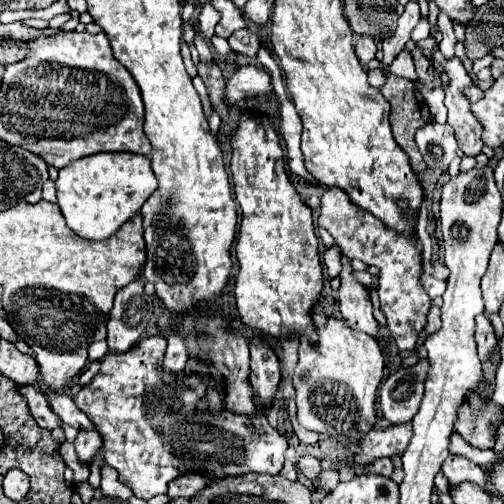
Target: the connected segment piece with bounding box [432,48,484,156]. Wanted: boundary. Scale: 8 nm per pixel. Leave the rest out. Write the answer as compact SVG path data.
M440 48L432 50L432 64L442 66L444 74L450 78L446 86L446 108L448 108L448 124L456 132L456 140L460 150L466 156L478 156L482 154L484 142L482 142L482 124L476 120L470 108L470 100L466 98L466 88L472 86L472 80L462 64L460 58L444 58Z

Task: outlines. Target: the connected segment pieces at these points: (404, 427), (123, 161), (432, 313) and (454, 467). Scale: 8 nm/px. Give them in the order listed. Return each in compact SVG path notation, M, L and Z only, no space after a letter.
M378 418L376 426L360 442L360 452L354 464L370 464L384 456L402 456L412 440L412 422L390 424L386 418Z
M92 154L60 170L56 180L58 206L66 224L86 240L112 238L134 214L140 212L146 198L158 188L150 160L140 154Z
M431 306L428 312L428 322L424 327L424 330L420 333L418 338L417 346L423 344L426 338L436 332L441 327L441 311L437 306Z
M448 456L448 460L444 460L444 464L442 464L442 472L448 478L448 482L454 486L458 486L462 482L470 482L480 488L486 488L486 482L488 482L486 470L476 466L474 462L470 462L464 456Z

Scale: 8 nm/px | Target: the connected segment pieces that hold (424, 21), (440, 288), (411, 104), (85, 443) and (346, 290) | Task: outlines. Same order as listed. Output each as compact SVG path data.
M422 16L420 22L416 24L416 28L412 30L412 40L422 40L422 38L428 38L430 36L430 22L428 22L428 16Z
M422 274L420 276L420 282L424 286L424 290L428 292L428 296L434 300L436 296L442 296L444 290L446 290L446 282L444 280L438 280L434 276L428 276L428 274Z
M386 72L386 82L380 88L384 98L390 102L390 124L394 140L400 144L400 148L410 156L410 166L414 172L424 172L426 164L420 156L420 150L414 142L414 132L432 122L432 116L428 112L426 102L418 96L416 88L410 80L394 76L392 72Z
M78 432L74 448L76 448L80 462L88 464L92 456L98 452L98 448L102 448L102 438L98 436L98 432Z
M342 256L342 272L340 272L340 292L338 292L338 304L342 318L348 322L350 328L366 332L370 336L376 336L380 330L380 324L374 318L374 306L370 302L370 294L366 288L352 278L352 266L346 256Z

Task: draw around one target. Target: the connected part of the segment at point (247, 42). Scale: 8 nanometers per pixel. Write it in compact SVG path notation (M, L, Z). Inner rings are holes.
M246 28L242 30L236 30L230 38L228 38L228 44L232 50L236 50L238 54L244 54L244 56L256 56L258 52L258 46L260 46L260 40L256 34L248 32Z

